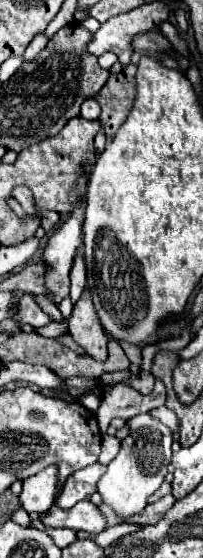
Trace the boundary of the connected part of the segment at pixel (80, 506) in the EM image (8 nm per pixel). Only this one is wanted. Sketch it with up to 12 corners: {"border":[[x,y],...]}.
{"border":[[87,499],[69,511],[53,505],[41,521],[97,535],[107,521]]}

